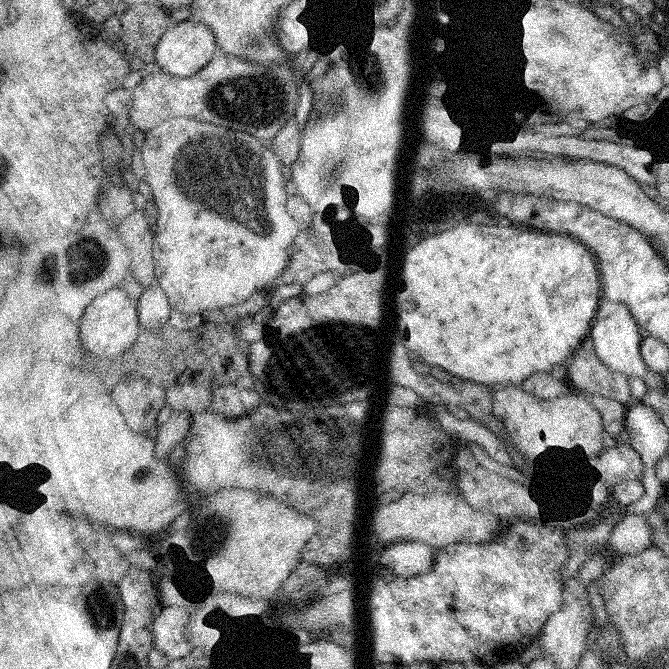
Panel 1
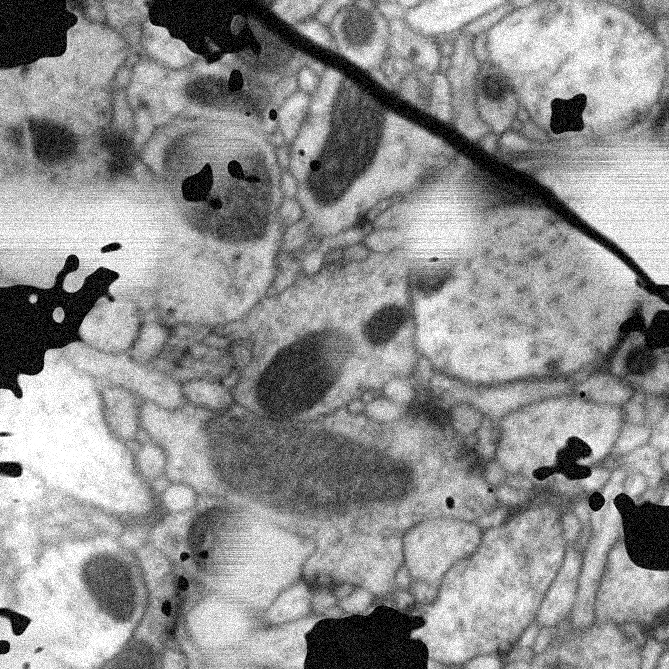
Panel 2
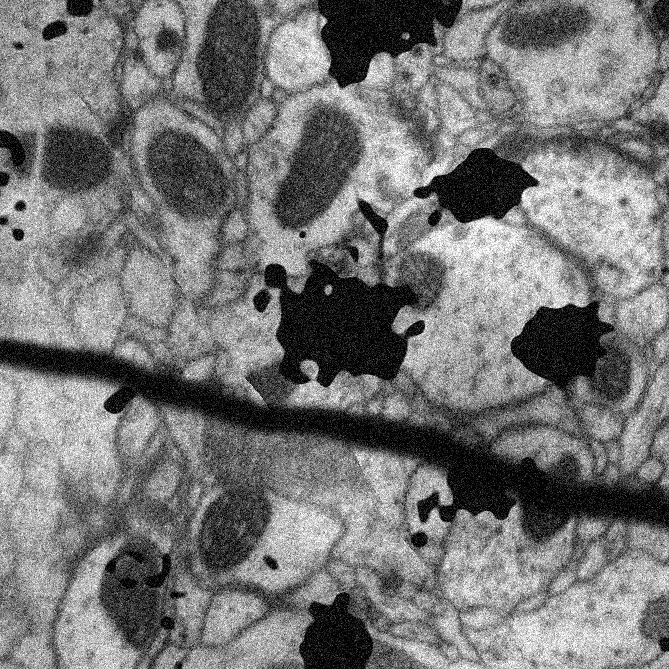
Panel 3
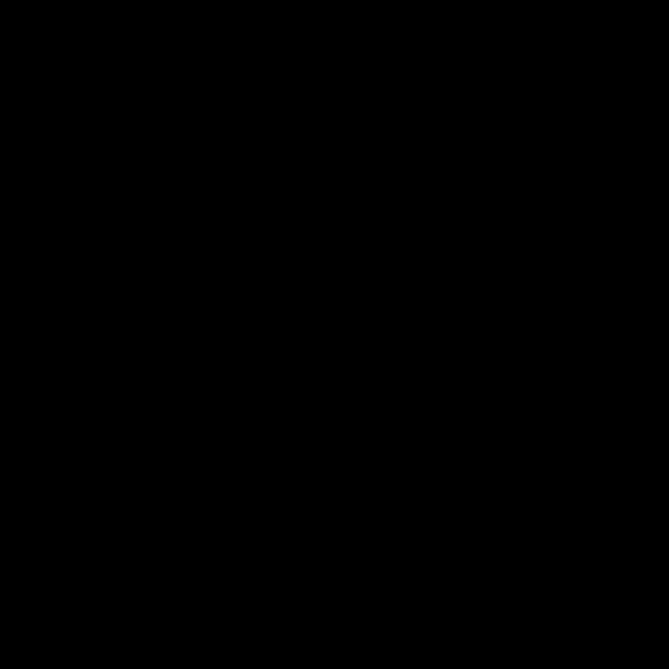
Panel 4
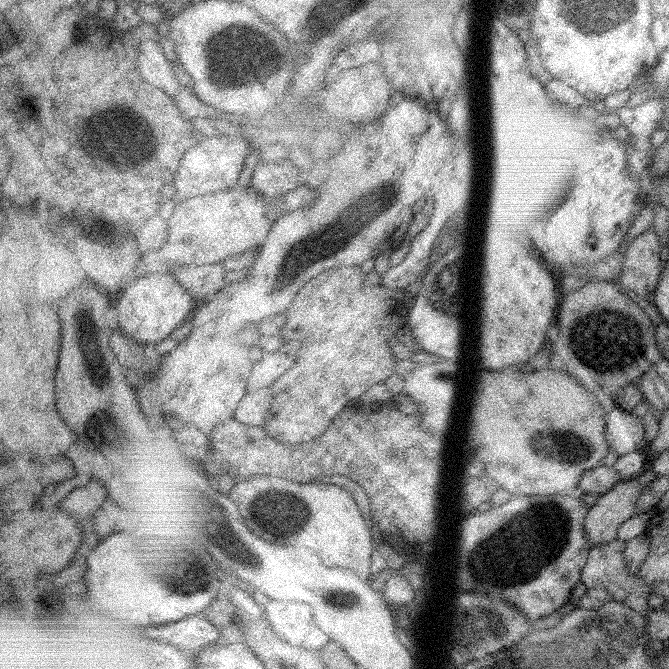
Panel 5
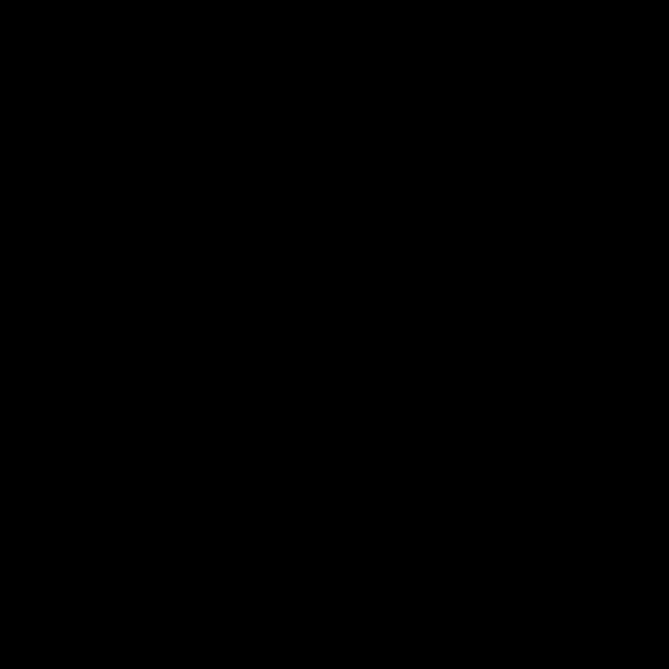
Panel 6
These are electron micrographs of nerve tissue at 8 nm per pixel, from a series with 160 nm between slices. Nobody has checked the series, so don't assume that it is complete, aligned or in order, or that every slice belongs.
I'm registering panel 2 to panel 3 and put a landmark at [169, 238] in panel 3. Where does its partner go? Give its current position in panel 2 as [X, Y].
[209, 250]

